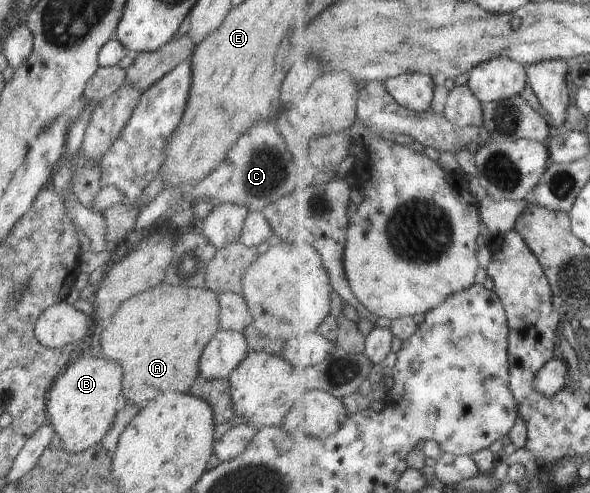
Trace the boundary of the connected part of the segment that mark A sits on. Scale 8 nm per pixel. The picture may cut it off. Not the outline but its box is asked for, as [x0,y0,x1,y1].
[100,284,220,407]

